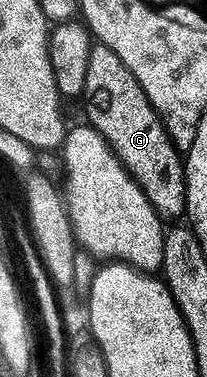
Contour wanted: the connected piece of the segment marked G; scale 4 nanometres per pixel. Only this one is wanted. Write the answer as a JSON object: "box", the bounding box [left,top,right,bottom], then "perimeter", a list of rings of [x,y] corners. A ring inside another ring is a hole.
{"box":[83,45,186,220],"perimeter":[[[94,45],[87,60],[87,84],[83,95],[88,125],[93,126],[107,140],[125,170],[143,188],[147,200],[165,220],[177,220],[186,213],[185,163],[182,151],[175,148],[171,136],[163,128],[159,116],[147,100],[139,80],[111,52],[111,48]]]}

